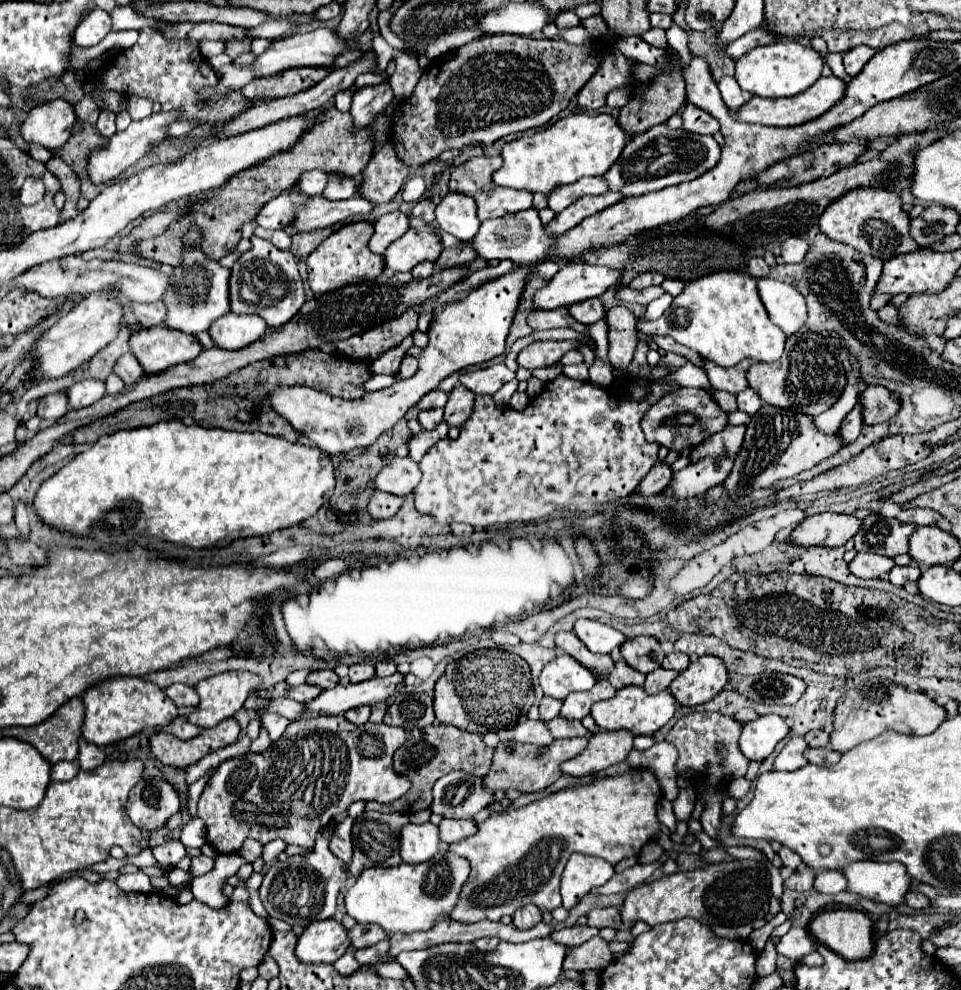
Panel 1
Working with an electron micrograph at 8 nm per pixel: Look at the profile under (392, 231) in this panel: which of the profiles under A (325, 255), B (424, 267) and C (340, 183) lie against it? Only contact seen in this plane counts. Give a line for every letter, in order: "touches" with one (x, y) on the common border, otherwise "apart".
A: touches (368, 241)
B: apart
C: apart

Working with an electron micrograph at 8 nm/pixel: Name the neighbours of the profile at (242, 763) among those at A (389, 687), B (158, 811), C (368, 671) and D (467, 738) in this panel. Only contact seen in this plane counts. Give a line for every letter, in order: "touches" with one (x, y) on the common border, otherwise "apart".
A: touches (333, 714)
B: apart
C: apart
D: touches (395, 773)

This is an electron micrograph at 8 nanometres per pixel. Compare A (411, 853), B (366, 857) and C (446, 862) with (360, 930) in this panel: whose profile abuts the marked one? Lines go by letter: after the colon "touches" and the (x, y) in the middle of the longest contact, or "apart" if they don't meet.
A: apart
B: apart
C: touches (375, 924)

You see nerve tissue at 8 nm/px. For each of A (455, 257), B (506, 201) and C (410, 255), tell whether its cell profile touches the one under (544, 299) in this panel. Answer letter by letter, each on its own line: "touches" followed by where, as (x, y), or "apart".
A: apart
B: apart
C: apart

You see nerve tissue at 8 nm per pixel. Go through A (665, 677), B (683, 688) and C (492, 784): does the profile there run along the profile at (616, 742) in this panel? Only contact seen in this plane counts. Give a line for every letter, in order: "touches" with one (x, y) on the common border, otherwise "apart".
A: apart
B: apart
C: touches (572, 757)

